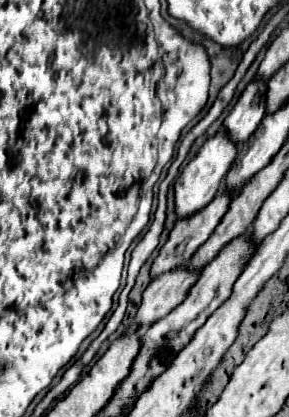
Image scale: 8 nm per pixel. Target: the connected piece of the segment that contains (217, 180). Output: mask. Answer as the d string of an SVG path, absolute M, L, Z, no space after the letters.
M223 130L215 136L211 136L203 144L199 154L185 166L181 176L175 180L175 216L177 216L177 220L183 220L183 218L189 218L189 216L197 214L221 190L223 176L227 174L227 168L231 168L231 160L235 160L235 156L237 156L237 148L231 146L229 142L231 140L227 140Z

